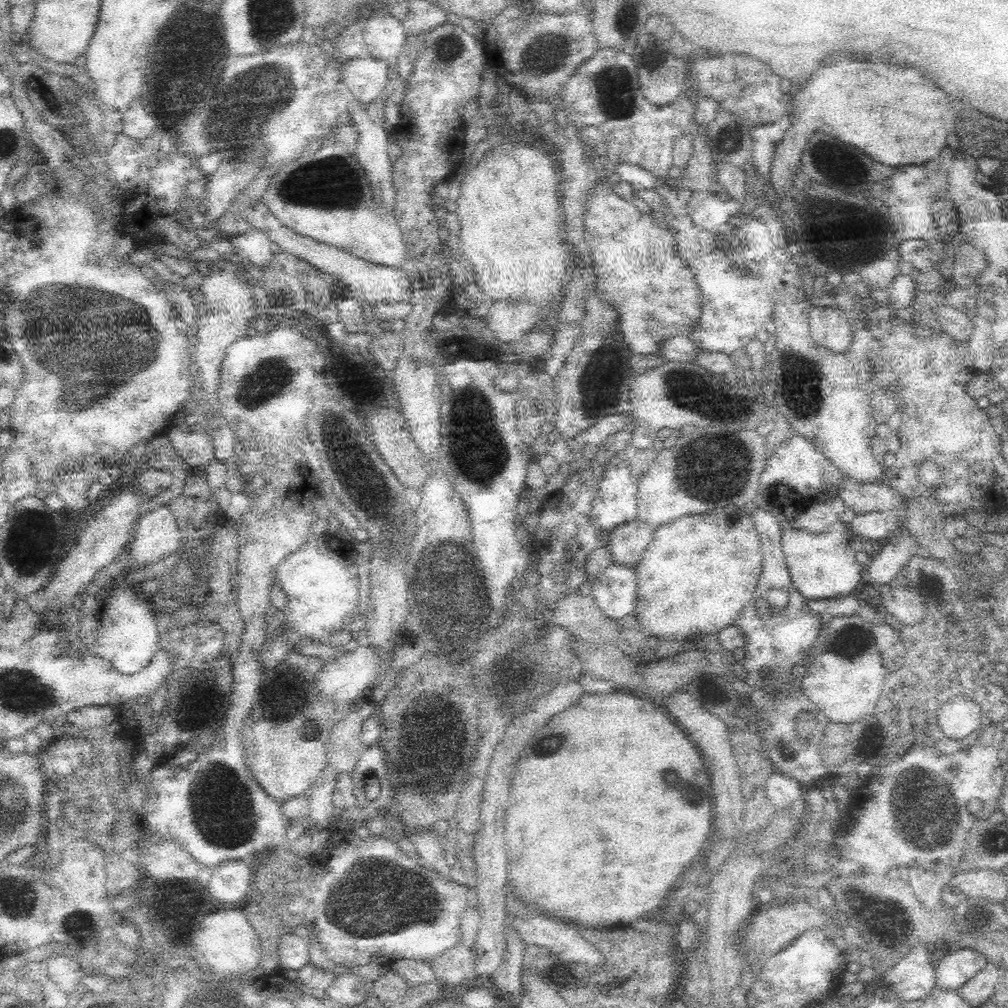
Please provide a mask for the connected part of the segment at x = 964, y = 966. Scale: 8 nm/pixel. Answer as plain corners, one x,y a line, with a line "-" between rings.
956,950
944,956
936,966
936,982
942,988
958,990
970,976
986,966
986,958
974,950

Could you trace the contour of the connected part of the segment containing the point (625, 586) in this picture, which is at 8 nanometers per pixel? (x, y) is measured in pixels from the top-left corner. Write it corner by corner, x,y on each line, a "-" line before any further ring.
608,566
592,582
592,598
600,612
610,620
620,620
634,612
636,604
636,576
632,568

